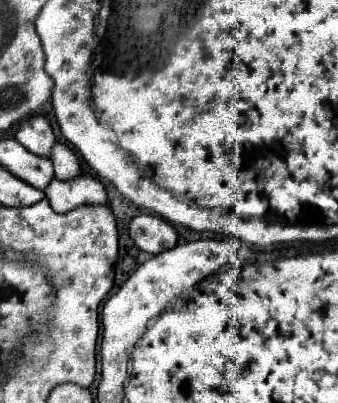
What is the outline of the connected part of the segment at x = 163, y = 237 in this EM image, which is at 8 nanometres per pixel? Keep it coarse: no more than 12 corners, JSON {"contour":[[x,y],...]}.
{"contour":[[136,215],[130,239],[158,255],[176,245],[176,229],[158,215]]}

